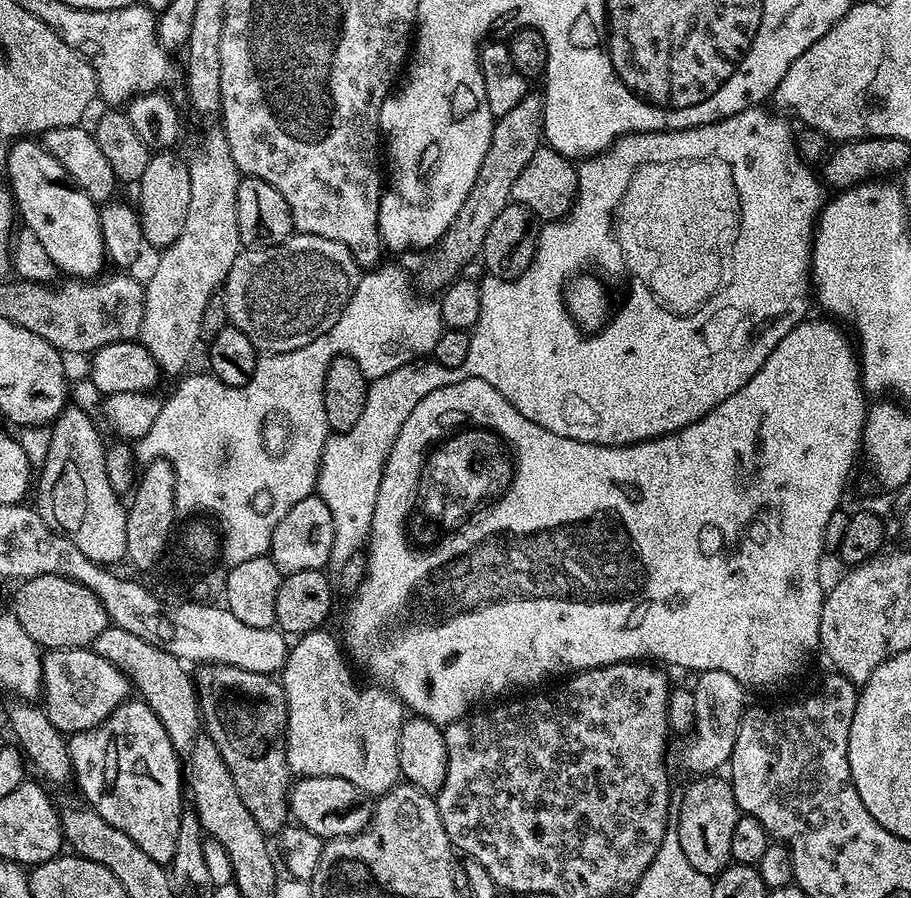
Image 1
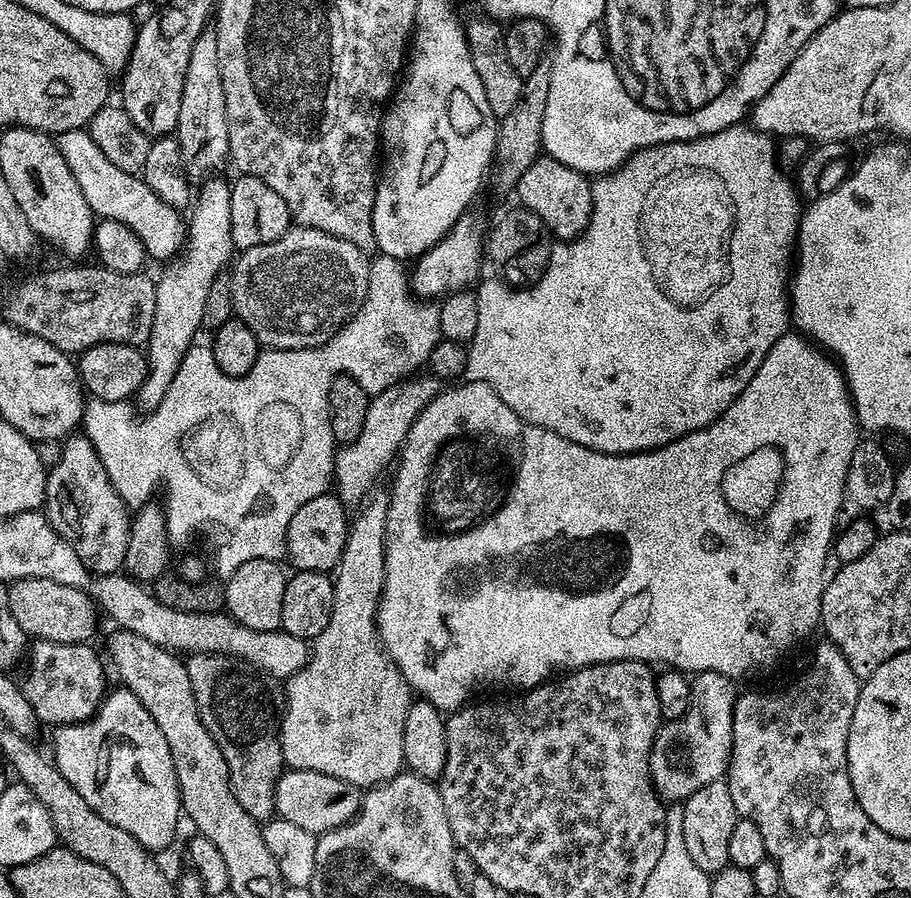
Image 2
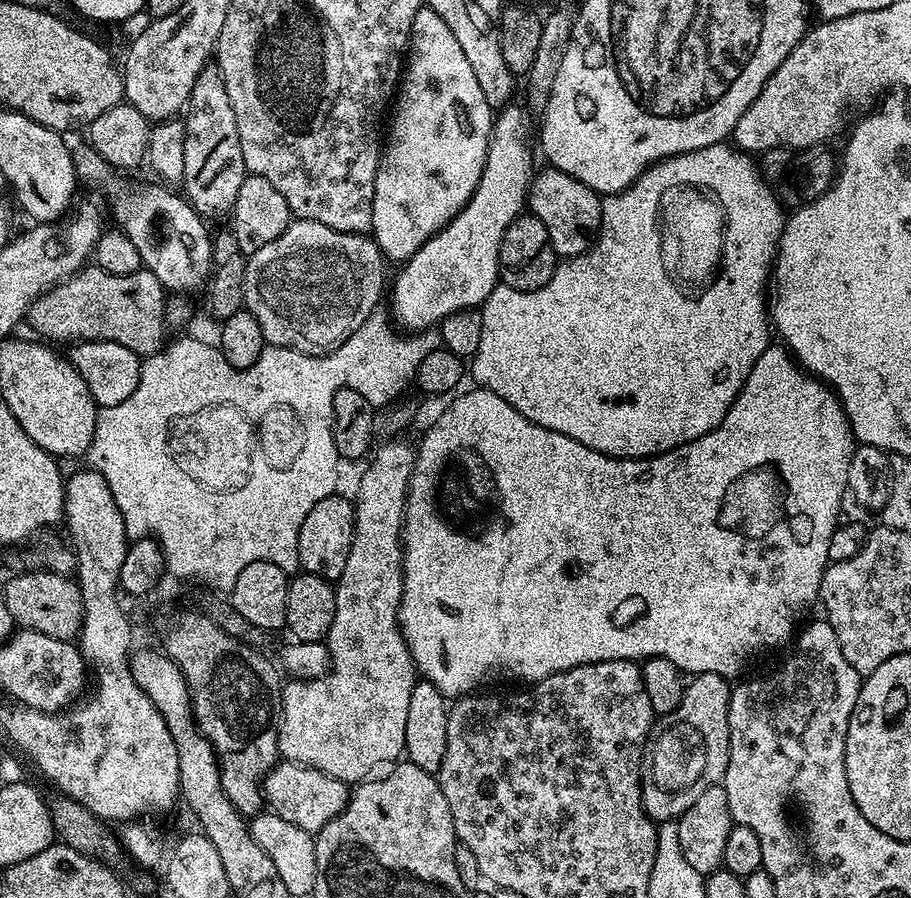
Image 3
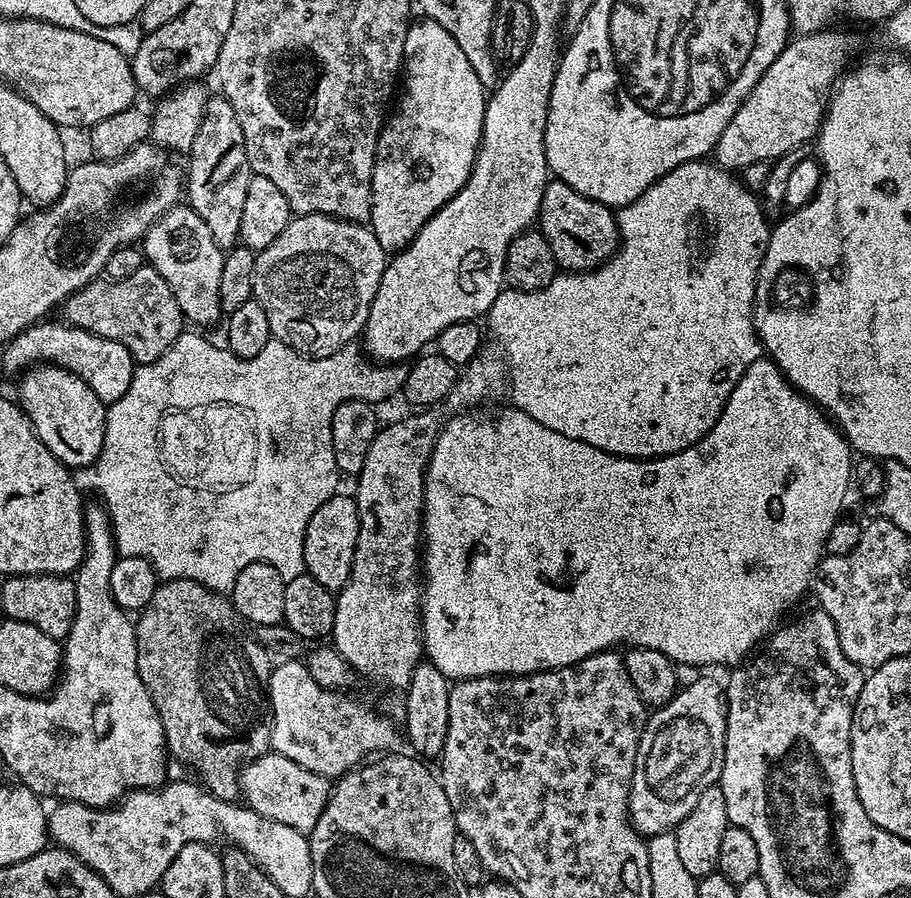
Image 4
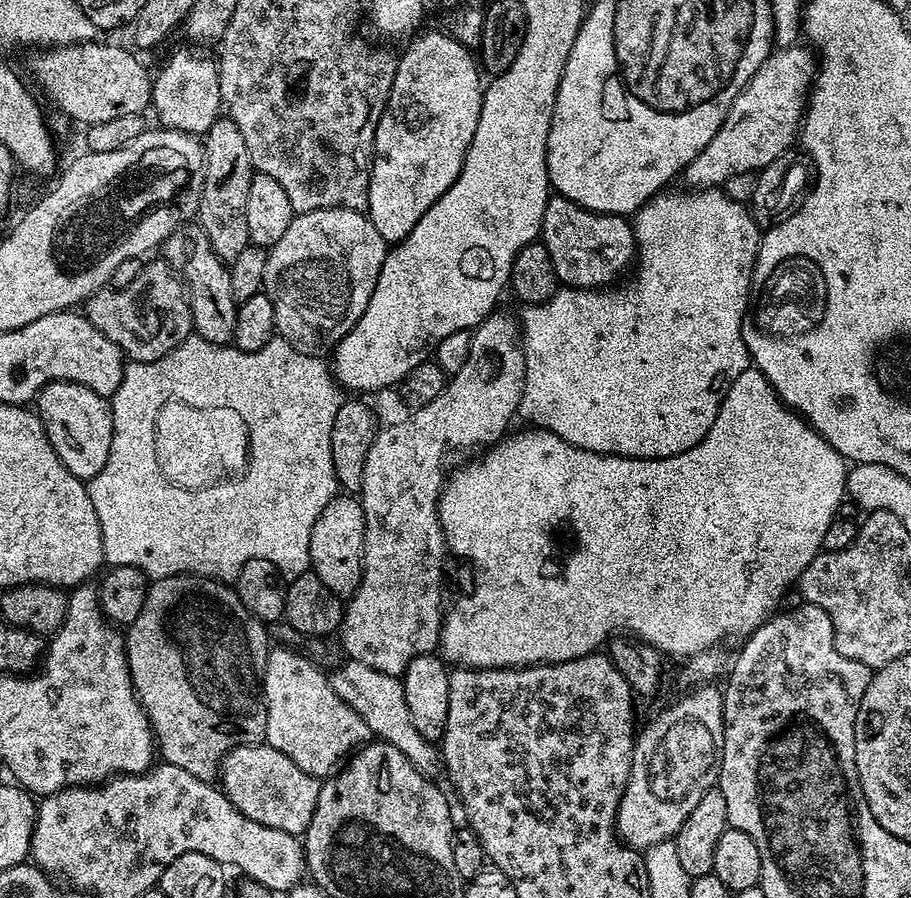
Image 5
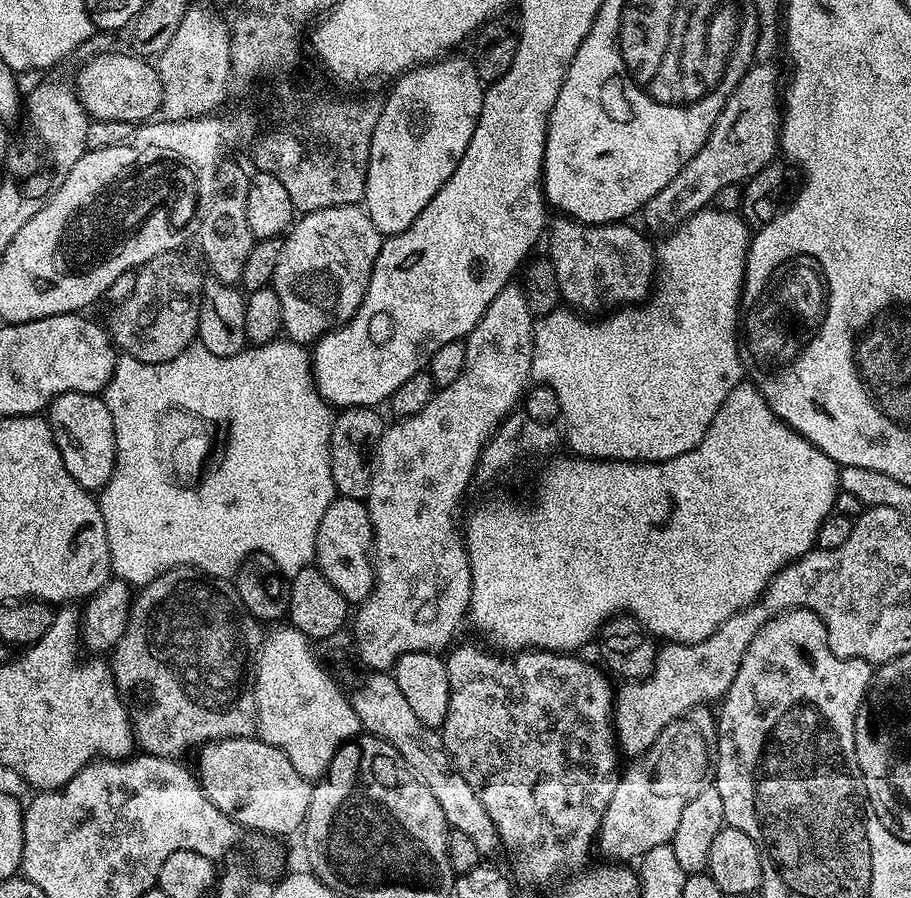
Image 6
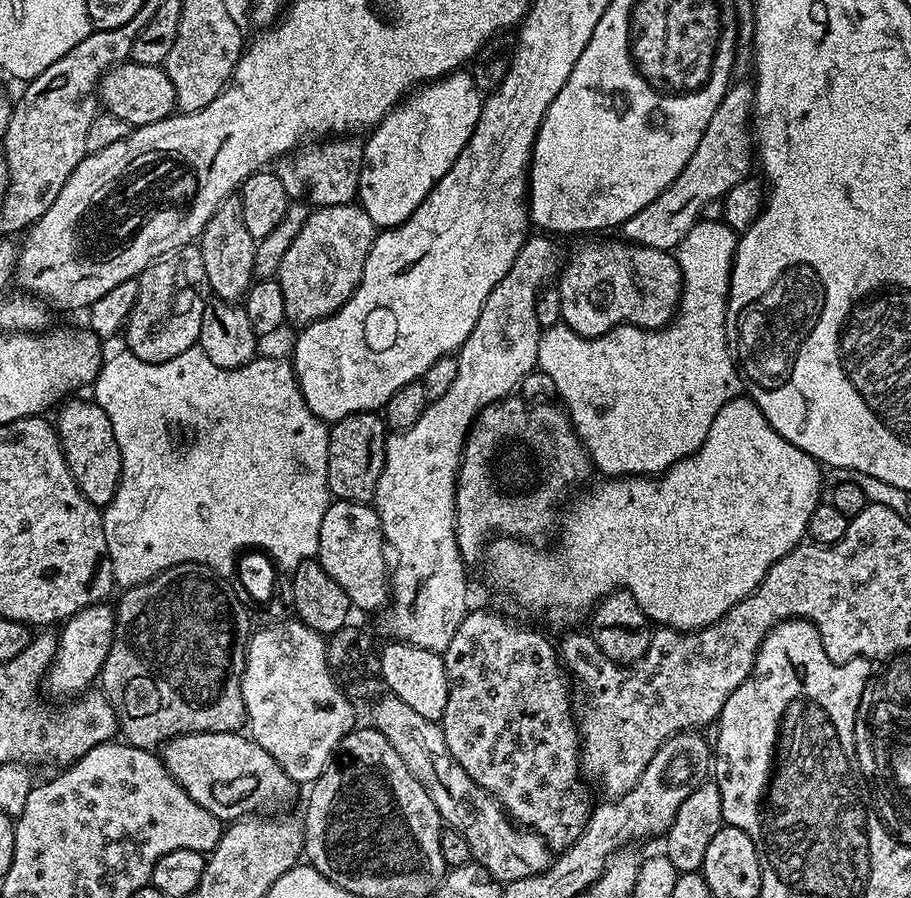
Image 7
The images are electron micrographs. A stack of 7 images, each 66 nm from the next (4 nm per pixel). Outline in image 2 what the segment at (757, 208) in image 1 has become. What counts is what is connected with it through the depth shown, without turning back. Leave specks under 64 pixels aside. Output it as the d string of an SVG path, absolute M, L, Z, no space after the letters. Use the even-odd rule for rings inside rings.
M741 122L718 134L697 140L655 144L635 152L614 172L595 177L592 185L592 217L582 235L574 240L553 243L548 265L537 284L512 287L499 278L481 279L475 289L478 302L478 330L467 345L465 381L489 384L528 424L554 430L570 442L578 442L602 454L628 456L632 452L651 452L694 430L714 423L754 378L762 358L770 354L774 342L790 328L790 273L794 267L794 245L800 231L802 197L797 185L787 180L785 169L776 161L773 137ZM420 374L415 378L400 381L392 387L371 397L366 423L362 433L354 442L343 445L336 454L334 482L337 493L346 504L361 503L375 487L374 482L386 464L397 457L401 445L409 434L416 416L442 391L441 381L431 374Z

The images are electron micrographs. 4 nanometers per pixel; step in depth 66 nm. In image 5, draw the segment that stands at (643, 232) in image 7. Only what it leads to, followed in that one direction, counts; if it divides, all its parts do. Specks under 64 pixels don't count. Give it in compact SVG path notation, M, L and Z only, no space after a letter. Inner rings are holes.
M807 47L776 48L758 66L754 78L734 98L718 134L706 142L706 150L688 163L682 173L692 190L720 188L736 174L759 172L770 166L783 152L789 151L798 140L800 125L812 82L816 78L818 60Z

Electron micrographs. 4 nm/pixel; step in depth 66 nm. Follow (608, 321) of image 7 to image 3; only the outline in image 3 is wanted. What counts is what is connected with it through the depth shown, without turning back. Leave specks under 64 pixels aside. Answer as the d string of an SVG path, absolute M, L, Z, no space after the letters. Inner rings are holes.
M544 166L541 172L539 169L533 175L526 204L531 215L540 219L542 226L546 226L557 257L582 256L592 247L596 233L600 231L602 196L590 190L590 186L578 182L578 178L557 168Z

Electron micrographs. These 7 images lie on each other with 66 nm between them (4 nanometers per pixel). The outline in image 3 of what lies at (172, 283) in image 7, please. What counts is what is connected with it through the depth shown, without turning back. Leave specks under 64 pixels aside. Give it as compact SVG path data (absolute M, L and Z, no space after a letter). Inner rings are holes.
M85 266L54 285L48 292L42 293L29 306L26 324L37 332L35 333L37 337L48 342L56 342L52 340L118 342L118 346L126 346L126 350L130 350L134 355L147 358L155 356L166 344L164 331L169 331L170 328L166 315L166 289L162 286L162 282L158 282L158 278L154 278L154 274L146 270L119 276L95 266Z

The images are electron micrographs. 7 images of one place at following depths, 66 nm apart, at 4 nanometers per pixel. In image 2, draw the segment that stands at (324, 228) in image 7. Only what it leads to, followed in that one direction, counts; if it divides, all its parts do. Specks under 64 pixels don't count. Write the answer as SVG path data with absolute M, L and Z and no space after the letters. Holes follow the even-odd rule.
M289 227L282 238L243 249L235 257L230 268L235 319L246 322L265 349L317 348L362 306L369 263L369 253L354 242L322 230Z

